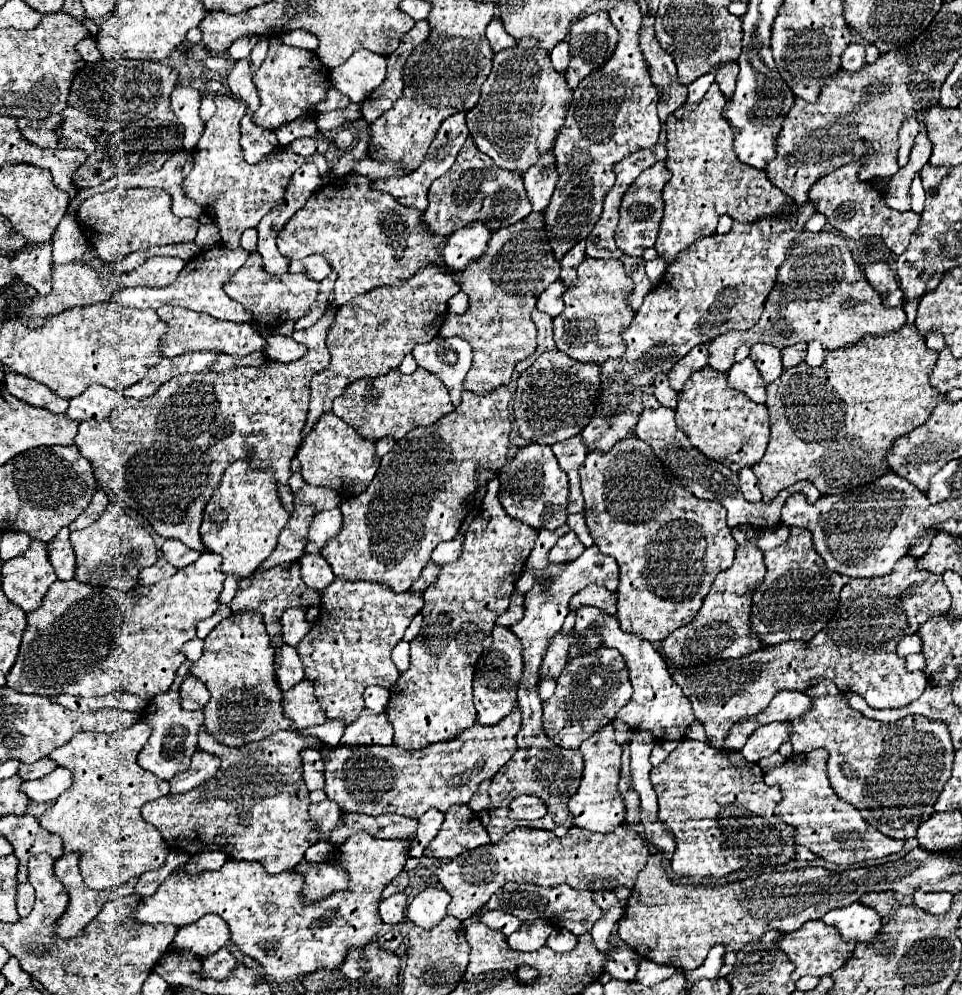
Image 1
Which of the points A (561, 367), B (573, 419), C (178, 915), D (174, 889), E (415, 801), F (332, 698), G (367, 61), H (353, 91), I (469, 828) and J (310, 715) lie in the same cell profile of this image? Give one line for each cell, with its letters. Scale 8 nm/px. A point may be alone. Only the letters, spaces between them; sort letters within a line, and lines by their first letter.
A B
C D
E
F
G H
I
J

